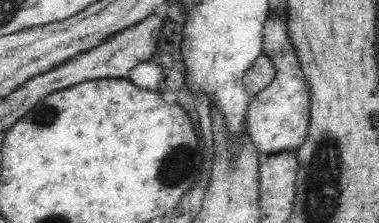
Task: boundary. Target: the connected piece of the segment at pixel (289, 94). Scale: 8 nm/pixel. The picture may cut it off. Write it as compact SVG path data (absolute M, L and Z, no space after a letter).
M270 17L265 22L263 30L263 48L262 54L266 55L272 65L274 65L276 74L274 80L268 88L262 90L257 95L252 96L252 104L249 106L249 139L254 145L254 150L258 151L263 159L268 160L278 154L296 154L297 150L305 143L309 133L311 119L310 93L306 86L306 77L302 74L298 57L294 54L294 47L288 40L286 34L286 25L284 19Z

